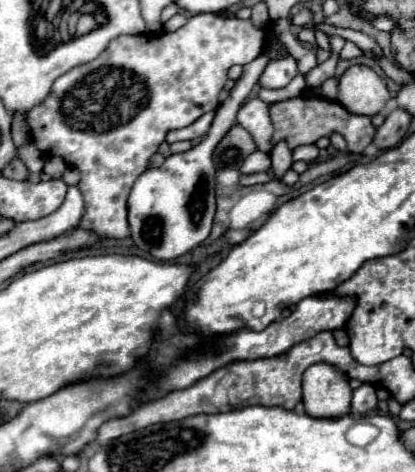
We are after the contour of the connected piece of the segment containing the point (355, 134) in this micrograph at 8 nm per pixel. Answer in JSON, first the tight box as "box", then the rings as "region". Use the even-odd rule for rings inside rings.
{"box":[270,94,376,154],"region":[[[302,94],[292,100],[276,102],[270,106],[270,118],[274,124],[274,142],[286,140],[290,148],[296,148],[300,144],[314,144],[318,138],[338,132],[344,136],[344,140],[348,144],[348,152],[360,154],[374,140],[374,132],[376,132],[376,128],[372,126],[368,116],[350,114],[338,102],[330,102],[320,96],[304,96]]]}

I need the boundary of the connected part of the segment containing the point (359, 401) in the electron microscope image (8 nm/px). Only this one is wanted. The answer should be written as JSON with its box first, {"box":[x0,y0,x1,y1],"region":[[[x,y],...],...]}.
{"box":[350,384,378,416],"region":[[[362,384],[360,388],[354,390],[352,394],[352,404],[350,404],[350,412],[364,416],[368,412],[372,412],[378,406],[378,398],[376,398],[376,390],[372,384]]]}

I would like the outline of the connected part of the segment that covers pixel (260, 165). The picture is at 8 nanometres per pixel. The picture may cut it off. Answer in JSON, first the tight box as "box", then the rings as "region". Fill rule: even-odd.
{"box":[240,152,270,174],"region":[[[254,152],[250,154],[244,164],[240,166],[240,174],[256,174],[256,172],[268,172],[270,170],[270,156],[264,152]]]}

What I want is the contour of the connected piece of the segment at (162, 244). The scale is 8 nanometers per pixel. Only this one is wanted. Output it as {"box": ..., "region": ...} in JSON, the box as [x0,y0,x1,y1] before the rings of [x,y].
{"box":[126,42,288,260],"region":[[[276,42],[266,52],[262,52],[254,62],[246,64],[242,76],[236,80],[228,98],[218,106],[216,118],[206,138],[192,150],[182,154],[172,154],[164,160],[162,166],[148,168],[142,176],[138,176],[138,180],[134,182],[128,194],[126,206],[128,206],[130,236],[142,252],[148,252],[156,260],[176,260],[178,256],[182,256],[184,252],[192,250],[194,246],[198,246],[208,238],[216,210],[216,202],[214,202],[216,168],[212,162],[212,152],[216,144],[224,138],[224,134],[234,126],[240,106],[244,104],[246,96],[258,82],[266,64],[272,58],[284,58],[286,54],[288,54],[286,46],[282,42]]]}

